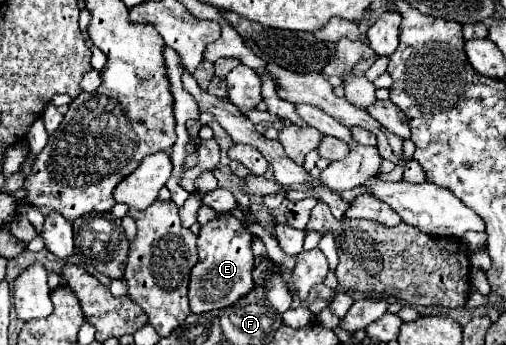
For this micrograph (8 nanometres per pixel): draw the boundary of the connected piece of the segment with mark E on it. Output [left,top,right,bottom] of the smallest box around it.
[189,214,255,314]

